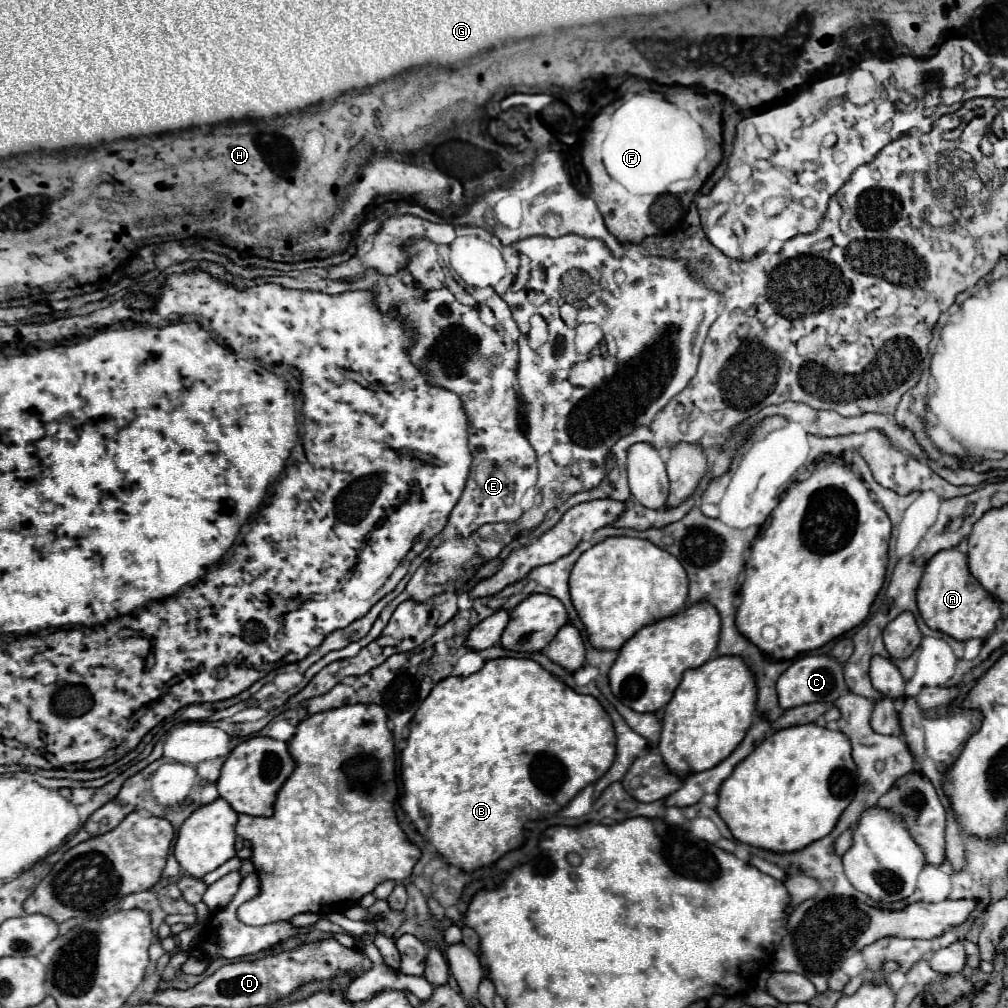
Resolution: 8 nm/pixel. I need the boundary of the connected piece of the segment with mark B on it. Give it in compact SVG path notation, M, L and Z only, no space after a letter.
M493 659L485 661L483 669L479 673L473 673L469 677L447 677L445 681L439 681L429 697L419 707L411 731L407 737L407 747L401 751L401 779L403 779L403 797L401 807L413 821L419 835L423 835L437 851L437 855L447 863L453 865L465 873L473 873L479 867L493 865L497 859L501 859L505 853L519 849L525 841L523 827L527 821L539 819L545 813L557 813L563 805L567 805L583 787L599 781L615 757L615 737L613 737L613 723L605 709L599 705L599 701L591 695L579 695L565 683L557 681L551 673L547 673L539 663L531 659Z

